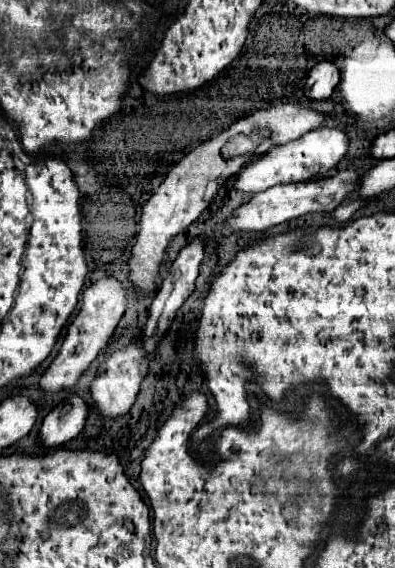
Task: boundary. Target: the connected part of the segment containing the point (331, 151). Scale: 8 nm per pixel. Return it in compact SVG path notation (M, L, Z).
M318 128L312 132L306 132L302 138L292 140L284 146L270 148L268 154L262 154L254 158L236 178L236 188L242 192L264 192L276 184L286 184L286 182L306 182L312 180L318 174L326 174L328 170L336 168L346 156L348 156L348 146L350 138L346 132L338 128Z

